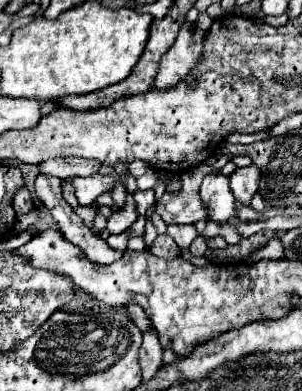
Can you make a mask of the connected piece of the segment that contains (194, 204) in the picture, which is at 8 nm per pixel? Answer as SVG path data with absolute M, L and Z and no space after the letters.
M224 155L218 158L217 162L211 167L202 163L202 165L192 167L192 171L186 171L182 175L180 193L164 193L164 197L156 201L154 213L160 215L164 223L184 225L184 223L202 221L204 219L204 205L200 203L198 187L200 187L206 173L221 169L232 158L231 155Z

